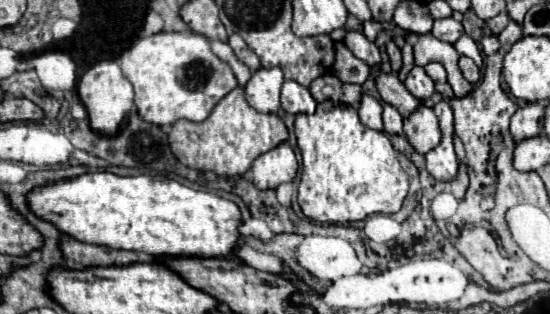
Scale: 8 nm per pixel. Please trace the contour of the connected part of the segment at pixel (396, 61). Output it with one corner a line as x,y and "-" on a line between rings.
388,40
386,42
386,52
390,56
390,62
392,62
392,70
398,72
402,68
402,54
400,54
400,48
394,44
394,40

